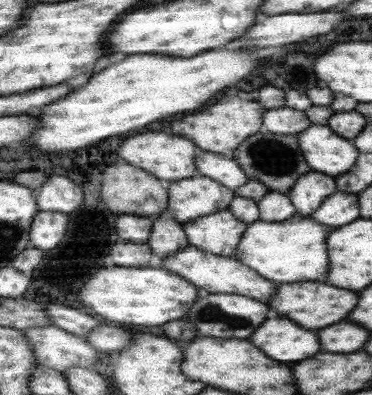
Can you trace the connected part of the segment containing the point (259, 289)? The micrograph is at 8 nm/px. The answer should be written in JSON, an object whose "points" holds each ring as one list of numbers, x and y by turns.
{"points":[[188,247,178,250,178,255,168,255,162,258,162,265,168,271,174,271,176,275,182,275,184,279,190,279,190,283,194,283,198,289,205,289,210,293,232,293,232,295,250,295,252,299,262,299,264,303,274,295,276,287,260,277,256,271,252,271,250,267,246,267,244,263,236,261,236,259,226,259,226,257,218,257,210,252,200,251,201,248]]}

